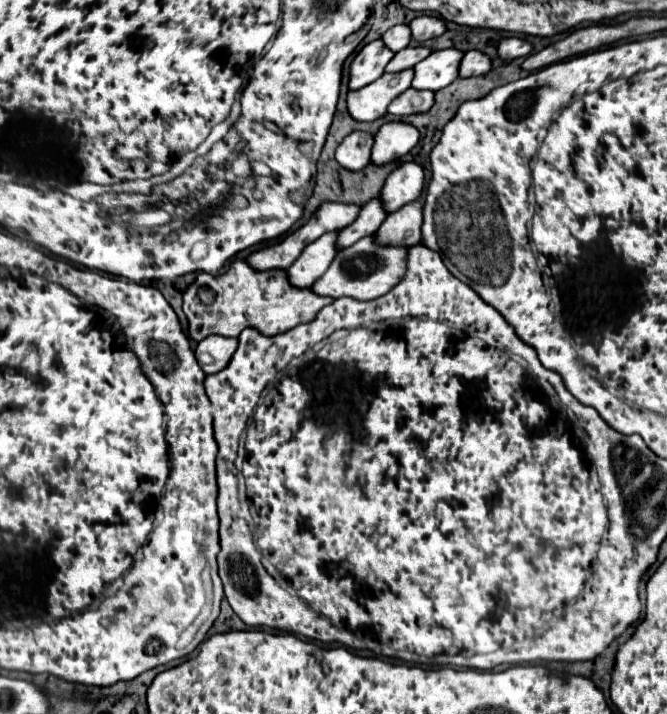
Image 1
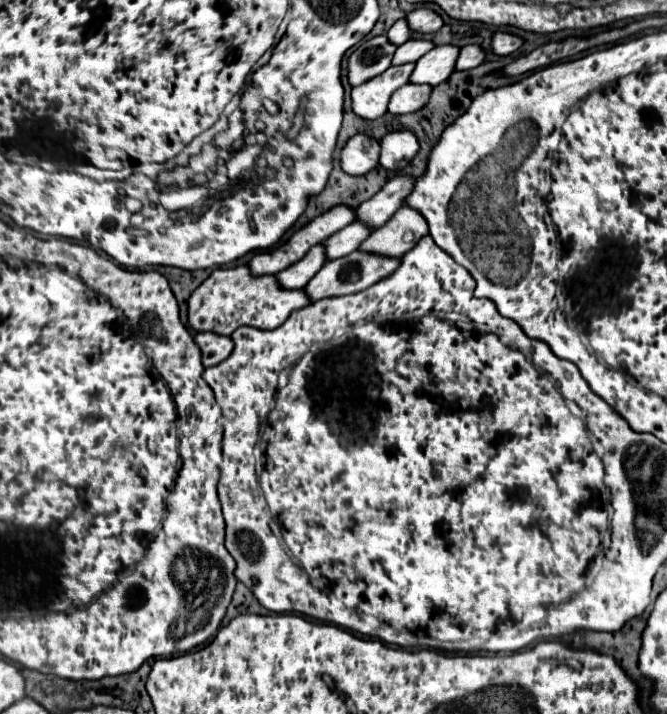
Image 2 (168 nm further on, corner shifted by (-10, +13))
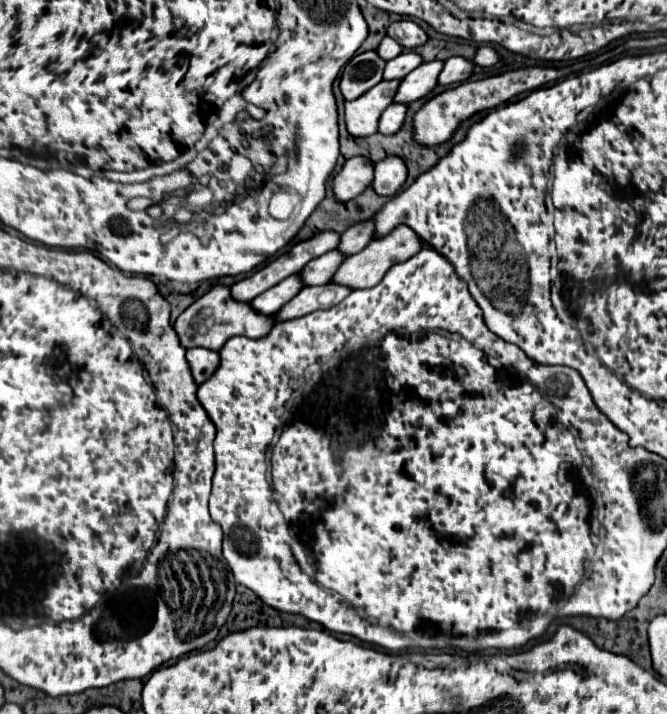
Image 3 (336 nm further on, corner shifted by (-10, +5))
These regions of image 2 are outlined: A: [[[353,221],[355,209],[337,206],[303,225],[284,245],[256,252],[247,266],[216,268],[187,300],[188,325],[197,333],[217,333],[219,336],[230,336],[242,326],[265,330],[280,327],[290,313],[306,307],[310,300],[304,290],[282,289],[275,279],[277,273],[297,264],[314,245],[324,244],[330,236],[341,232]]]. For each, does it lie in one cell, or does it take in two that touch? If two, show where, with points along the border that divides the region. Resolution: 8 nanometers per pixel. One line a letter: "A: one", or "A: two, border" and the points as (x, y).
A: two, border (247, 265), (247, 269), (256, 276), (274, 276)

